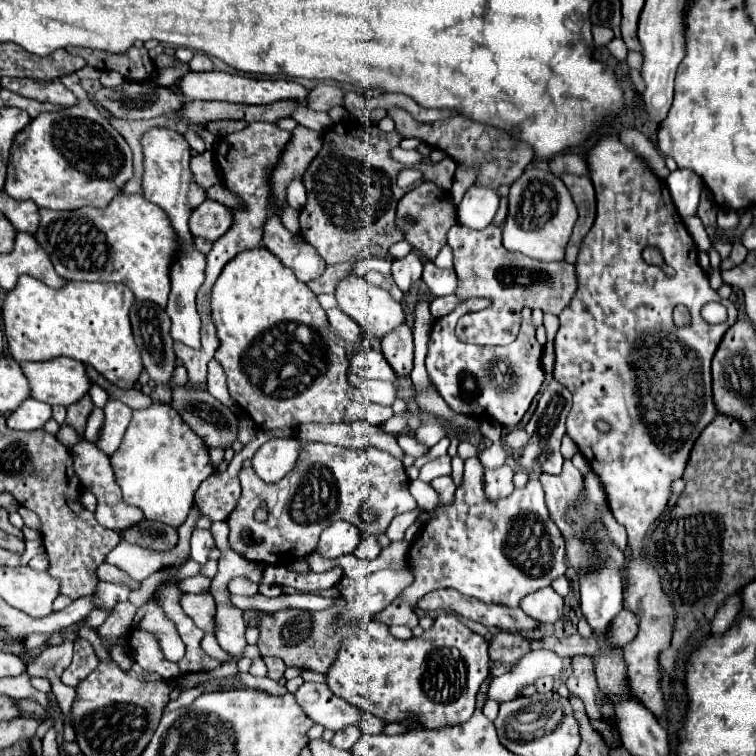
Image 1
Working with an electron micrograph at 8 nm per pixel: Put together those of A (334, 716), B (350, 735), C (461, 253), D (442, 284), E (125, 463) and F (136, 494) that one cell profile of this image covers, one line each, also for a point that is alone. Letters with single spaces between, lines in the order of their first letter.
A
B
C
D
E F

